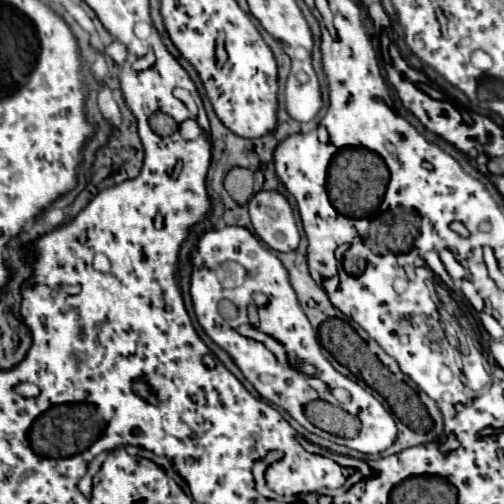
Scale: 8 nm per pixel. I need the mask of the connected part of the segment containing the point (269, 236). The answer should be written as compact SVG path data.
M277 191L255 193L249 201L249 215L257 235L275 251L295 251L299 231L289 201Z

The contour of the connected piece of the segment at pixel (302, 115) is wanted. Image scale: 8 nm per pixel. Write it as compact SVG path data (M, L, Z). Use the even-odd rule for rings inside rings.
M311 67L311 75L307 83L299 81L297 75L291 71L287 77L287 85L285 85L287 113L295 121L311 121L319 113L321 105L323 105L321 89L319 89L319 81L317 81L313 67Z

